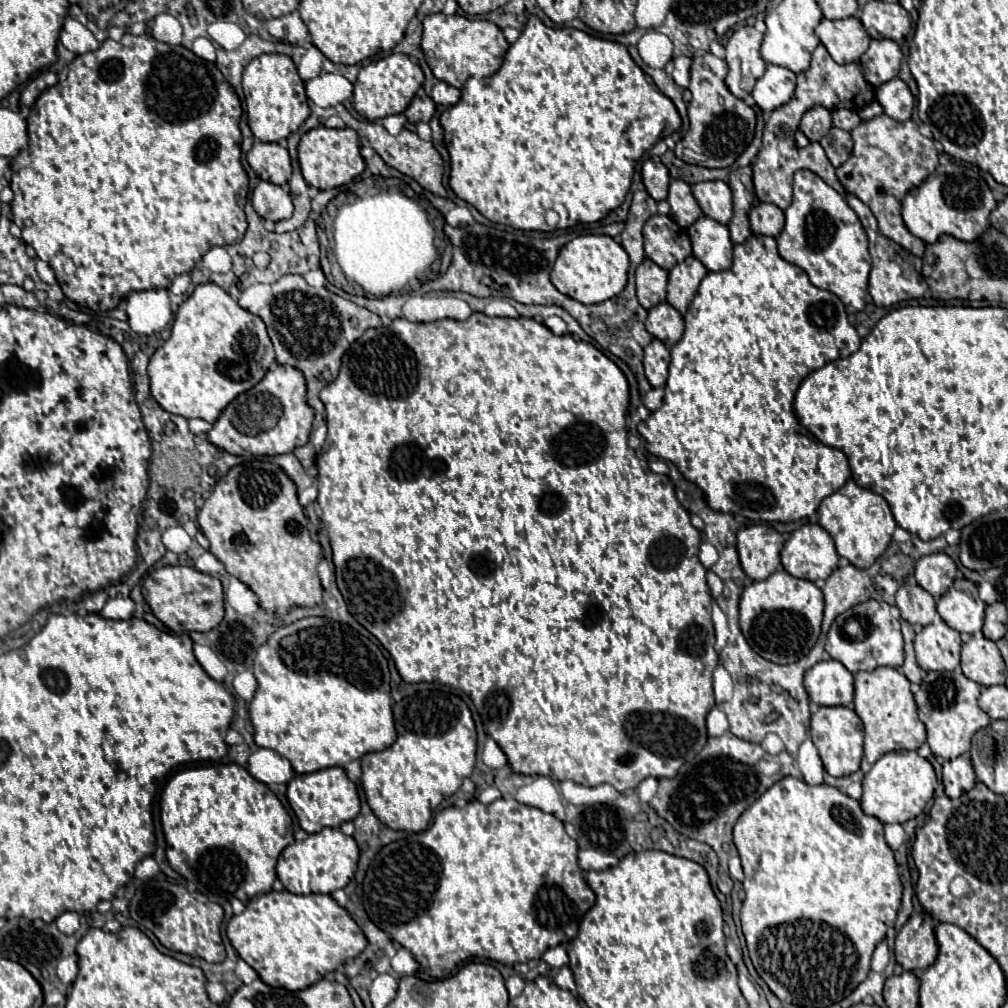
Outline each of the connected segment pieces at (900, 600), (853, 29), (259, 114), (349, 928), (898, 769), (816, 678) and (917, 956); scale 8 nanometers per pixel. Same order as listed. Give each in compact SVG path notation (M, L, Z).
M903 584L897 590L895 598L897 598L897 608L901 612L901 618L905 618L911 624L927 626L937 618L935 598L919 584Z
M853 16L843 20L823 18L817 24L815 34L837 64L859 62L861 54L869 48L871 42L871 36L865 32L863 24Z
M263 54L251 60L243 70L243 92L247 100L247 118L251 132L261 142L283 144L287 136L297 132L311 114L305 84L297 74L295 62L287 54Z
M287 890L253 898L245 912L227 924L227 936L237 954L273 988L303 990L325 974L335 972L347 958L359 956L367 938L345 908L327 894L297 896Z
M915 750L889 752L883 758L879 758L873 764L873 768L865 774L861 808L865 814L875 816L883 824L893 824L893 822L903 824L923 812L927 800L935 792L935 786L937 786L937 776L929 760L921 758Z
M821 660L809 668L805 688L819 706L849 706L853 702L853 674L837 660Z
M925 912L913 914L899 930L895 940L895 956L903 970L925 970L939 954L933 918Z

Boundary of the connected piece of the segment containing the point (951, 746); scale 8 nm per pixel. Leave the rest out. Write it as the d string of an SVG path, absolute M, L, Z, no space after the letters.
M961 668L951 672L927 672L915 702L919 706L919 720L927 728L927 742L931 752L939 758L957 758L971 748L971 738L977 730L991 724L991 718L977 706L981 686L969 680Z

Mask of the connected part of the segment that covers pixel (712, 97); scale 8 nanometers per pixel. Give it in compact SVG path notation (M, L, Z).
M711 52L695 56L691 64L691 84L689 90L693 100L689 102L689 132L677 142L675 154L687 164L705 168L729 168L743 150L751 144L757 126L757 114L741 98L733 96L725 84L727 76L725 60L713 56Z

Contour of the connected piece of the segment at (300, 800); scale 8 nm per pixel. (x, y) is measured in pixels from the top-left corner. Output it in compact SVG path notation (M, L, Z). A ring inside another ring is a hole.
M339 766L317 770L311 774L297 774L287 784L287 800L295 812L301 828L309 834L319 832L325 826L339 828L343 822L353 820L361 810L357 786L347 778L345 770Z

